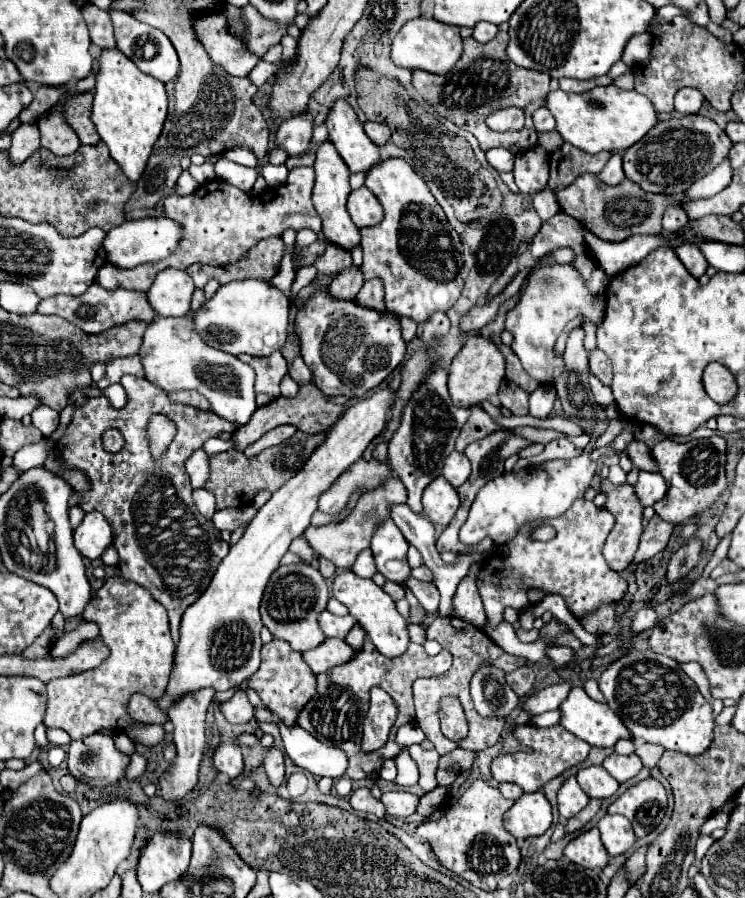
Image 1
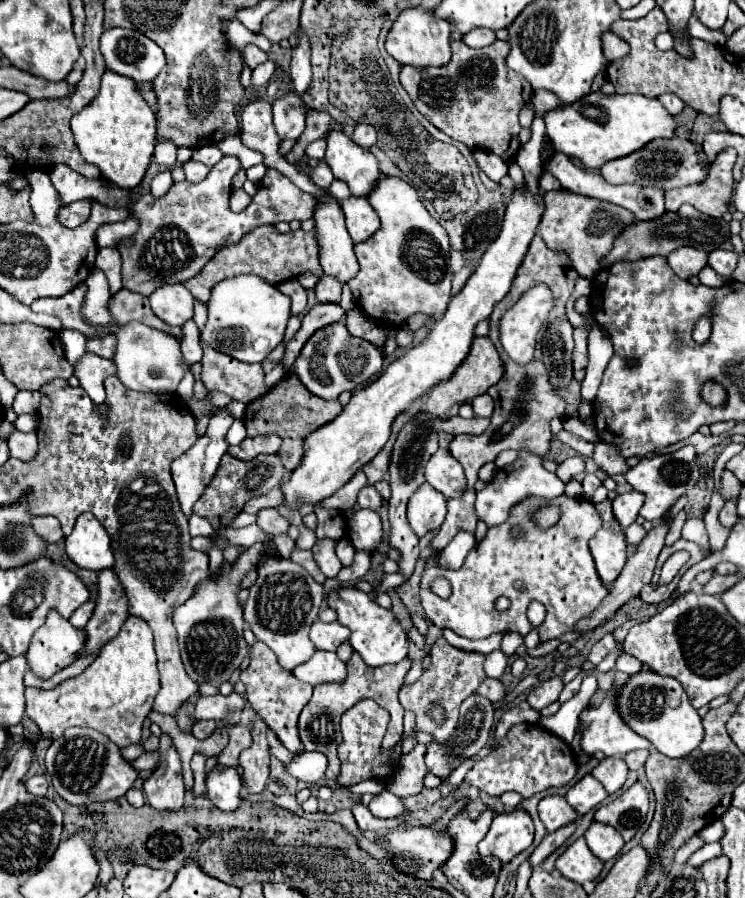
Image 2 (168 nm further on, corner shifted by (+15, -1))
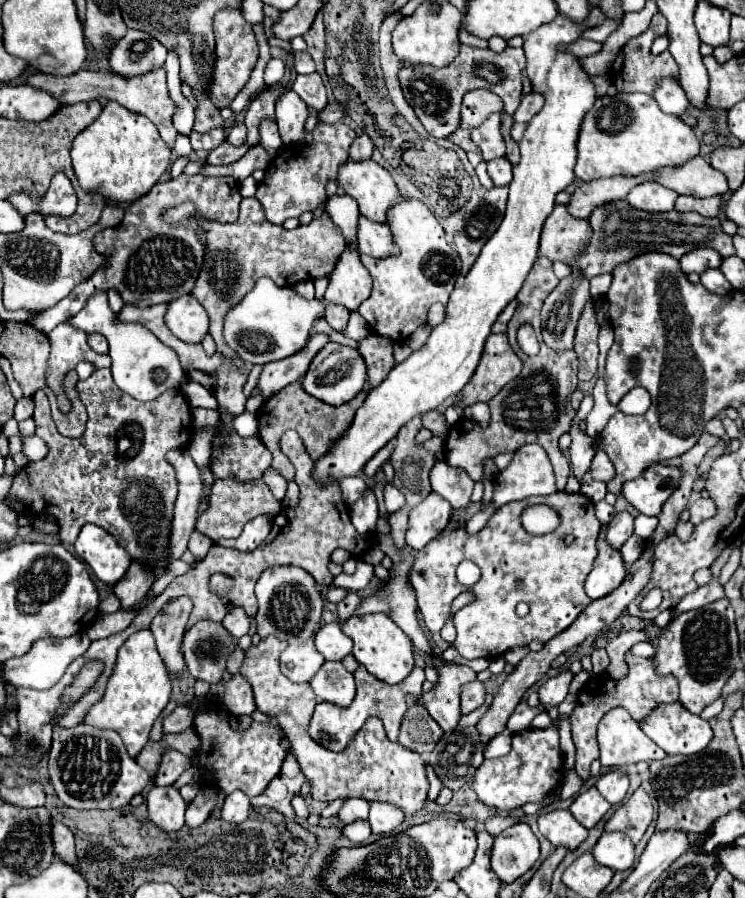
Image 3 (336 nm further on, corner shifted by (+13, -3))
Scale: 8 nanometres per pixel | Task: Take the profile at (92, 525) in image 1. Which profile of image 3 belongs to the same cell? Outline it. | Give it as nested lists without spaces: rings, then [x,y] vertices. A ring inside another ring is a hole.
[[[96,525],[82,527],[74,547],[76,555],[86,561],[94,575],[106,585],[116,585],[132,563],[128,551],[108,531]]]

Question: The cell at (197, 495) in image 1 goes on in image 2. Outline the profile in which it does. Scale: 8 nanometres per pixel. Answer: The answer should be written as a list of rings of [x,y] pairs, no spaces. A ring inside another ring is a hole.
[[[192,513],[190,515],[190,533],[192,533],[192,537],[196,537],[196,535],[212,535],[214,529],[204,517]]]

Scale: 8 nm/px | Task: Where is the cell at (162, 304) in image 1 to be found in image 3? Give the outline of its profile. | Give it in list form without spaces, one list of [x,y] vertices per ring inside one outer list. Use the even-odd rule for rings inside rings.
[[[182,295],[178,297],[174,303],[168,303],[168,313],[166,313],[166,325],[168,329],[184,343],[202,343],[202,339],[208,333],[208,315],[206,311],[200,307],[200,303],[192,297],[192,295]]]

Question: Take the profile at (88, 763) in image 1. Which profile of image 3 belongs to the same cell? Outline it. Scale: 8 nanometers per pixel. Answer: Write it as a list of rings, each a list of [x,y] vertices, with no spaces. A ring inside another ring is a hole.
[[[52,725],[52,747],[48,753],[48,773],[56,795],[66,807],[72,809],[120,809],[130,803],[130,799],[144,791],[150,783],[150,775],[142,769],[126,751],[122,739],[114,731],[104,731],[92,725],[78,725],[78,727],[60,727]]]

